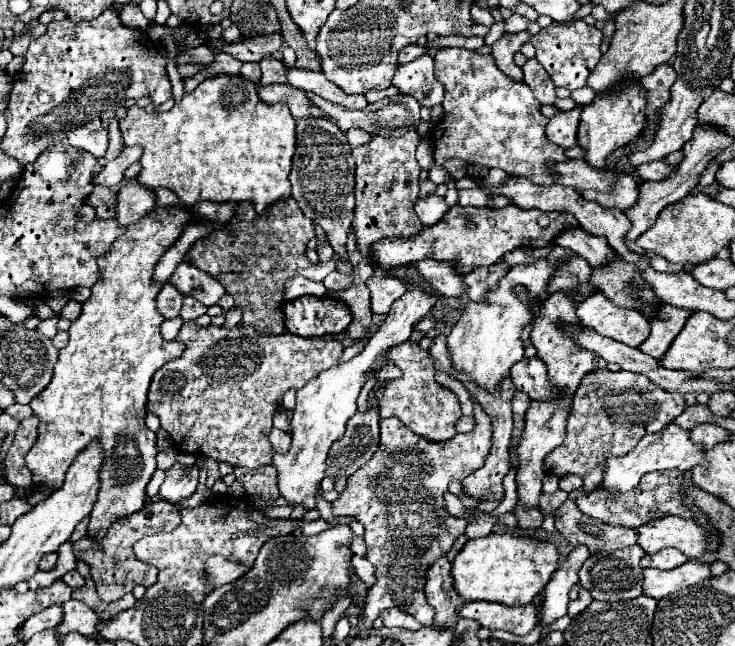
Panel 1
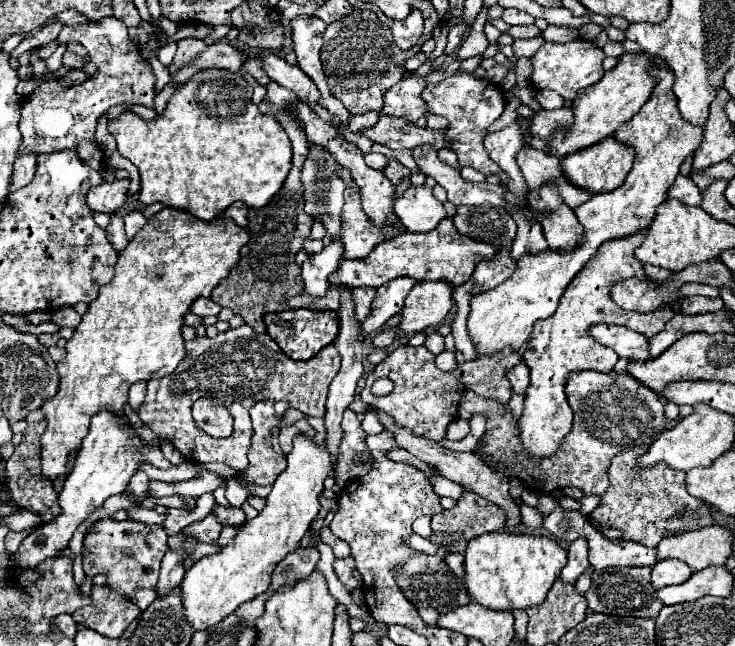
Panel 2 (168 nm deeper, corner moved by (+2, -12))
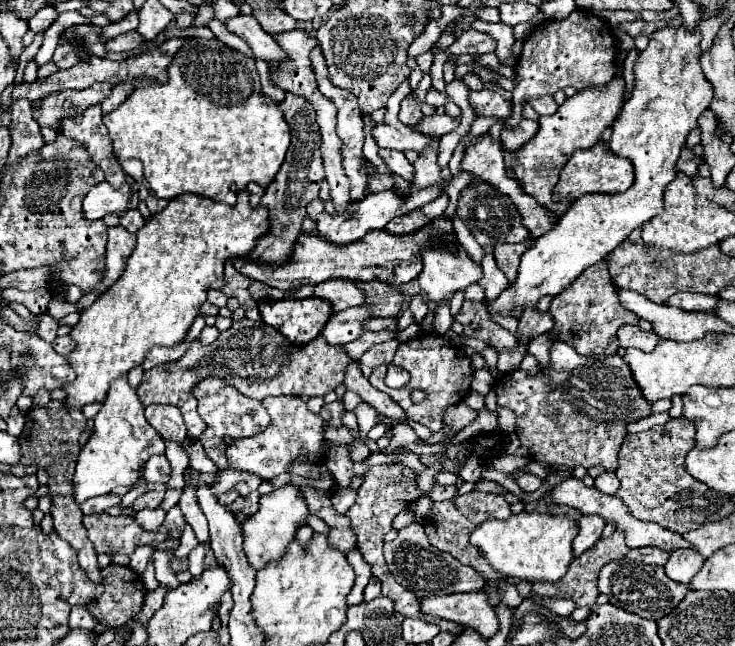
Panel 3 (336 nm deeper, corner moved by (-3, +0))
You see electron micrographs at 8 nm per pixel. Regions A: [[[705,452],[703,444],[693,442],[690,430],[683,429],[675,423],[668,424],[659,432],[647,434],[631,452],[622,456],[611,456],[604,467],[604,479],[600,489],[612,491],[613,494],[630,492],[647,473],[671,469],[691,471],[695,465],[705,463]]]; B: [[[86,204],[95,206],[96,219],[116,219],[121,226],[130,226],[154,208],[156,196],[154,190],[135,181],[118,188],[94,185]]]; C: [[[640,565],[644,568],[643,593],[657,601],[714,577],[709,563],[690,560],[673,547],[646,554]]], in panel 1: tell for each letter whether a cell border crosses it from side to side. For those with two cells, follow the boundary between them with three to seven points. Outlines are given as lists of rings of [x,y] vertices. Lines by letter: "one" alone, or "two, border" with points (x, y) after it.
A: one
B: two, border (117, 188), (115, 191), (114, 207), (116, 218)
C: two, border (689, 560), (671, 569), (653, 567), (646, 567), (644, 569)

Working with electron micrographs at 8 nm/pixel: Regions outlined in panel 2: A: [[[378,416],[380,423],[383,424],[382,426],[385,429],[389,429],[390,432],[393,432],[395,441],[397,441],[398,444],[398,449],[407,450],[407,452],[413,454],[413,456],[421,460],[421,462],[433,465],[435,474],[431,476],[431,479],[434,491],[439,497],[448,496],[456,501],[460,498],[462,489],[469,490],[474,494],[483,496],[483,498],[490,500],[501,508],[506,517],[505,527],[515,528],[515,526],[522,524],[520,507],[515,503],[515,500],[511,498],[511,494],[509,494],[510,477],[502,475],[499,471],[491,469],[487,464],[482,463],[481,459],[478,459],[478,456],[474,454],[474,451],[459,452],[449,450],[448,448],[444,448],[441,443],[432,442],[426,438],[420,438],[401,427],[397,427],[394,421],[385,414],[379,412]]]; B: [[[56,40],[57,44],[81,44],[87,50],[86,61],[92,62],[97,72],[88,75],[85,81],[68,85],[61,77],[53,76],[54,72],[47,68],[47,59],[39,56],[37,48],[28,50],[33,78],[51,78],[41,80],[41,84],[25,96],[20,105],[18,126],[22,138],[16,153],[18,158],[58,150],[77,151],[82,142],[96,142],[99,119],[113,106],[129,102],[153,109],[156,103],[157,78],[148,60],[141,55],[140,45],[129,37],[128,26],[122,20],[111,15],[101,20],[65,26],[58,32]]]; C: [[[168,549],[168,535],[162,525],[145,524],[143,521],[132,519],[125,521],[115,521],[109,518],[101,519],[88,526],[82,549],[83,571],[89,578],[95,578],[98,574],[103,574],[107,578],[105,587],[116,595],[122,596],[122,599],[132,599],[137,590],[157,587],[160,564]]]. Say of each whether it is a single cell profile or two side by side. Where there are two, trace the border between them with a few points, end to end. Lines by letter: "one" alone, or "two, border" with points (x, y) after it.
A: two, border (435, 472), (437, 471), (458, 483), (462, 488)
B: one
C: one

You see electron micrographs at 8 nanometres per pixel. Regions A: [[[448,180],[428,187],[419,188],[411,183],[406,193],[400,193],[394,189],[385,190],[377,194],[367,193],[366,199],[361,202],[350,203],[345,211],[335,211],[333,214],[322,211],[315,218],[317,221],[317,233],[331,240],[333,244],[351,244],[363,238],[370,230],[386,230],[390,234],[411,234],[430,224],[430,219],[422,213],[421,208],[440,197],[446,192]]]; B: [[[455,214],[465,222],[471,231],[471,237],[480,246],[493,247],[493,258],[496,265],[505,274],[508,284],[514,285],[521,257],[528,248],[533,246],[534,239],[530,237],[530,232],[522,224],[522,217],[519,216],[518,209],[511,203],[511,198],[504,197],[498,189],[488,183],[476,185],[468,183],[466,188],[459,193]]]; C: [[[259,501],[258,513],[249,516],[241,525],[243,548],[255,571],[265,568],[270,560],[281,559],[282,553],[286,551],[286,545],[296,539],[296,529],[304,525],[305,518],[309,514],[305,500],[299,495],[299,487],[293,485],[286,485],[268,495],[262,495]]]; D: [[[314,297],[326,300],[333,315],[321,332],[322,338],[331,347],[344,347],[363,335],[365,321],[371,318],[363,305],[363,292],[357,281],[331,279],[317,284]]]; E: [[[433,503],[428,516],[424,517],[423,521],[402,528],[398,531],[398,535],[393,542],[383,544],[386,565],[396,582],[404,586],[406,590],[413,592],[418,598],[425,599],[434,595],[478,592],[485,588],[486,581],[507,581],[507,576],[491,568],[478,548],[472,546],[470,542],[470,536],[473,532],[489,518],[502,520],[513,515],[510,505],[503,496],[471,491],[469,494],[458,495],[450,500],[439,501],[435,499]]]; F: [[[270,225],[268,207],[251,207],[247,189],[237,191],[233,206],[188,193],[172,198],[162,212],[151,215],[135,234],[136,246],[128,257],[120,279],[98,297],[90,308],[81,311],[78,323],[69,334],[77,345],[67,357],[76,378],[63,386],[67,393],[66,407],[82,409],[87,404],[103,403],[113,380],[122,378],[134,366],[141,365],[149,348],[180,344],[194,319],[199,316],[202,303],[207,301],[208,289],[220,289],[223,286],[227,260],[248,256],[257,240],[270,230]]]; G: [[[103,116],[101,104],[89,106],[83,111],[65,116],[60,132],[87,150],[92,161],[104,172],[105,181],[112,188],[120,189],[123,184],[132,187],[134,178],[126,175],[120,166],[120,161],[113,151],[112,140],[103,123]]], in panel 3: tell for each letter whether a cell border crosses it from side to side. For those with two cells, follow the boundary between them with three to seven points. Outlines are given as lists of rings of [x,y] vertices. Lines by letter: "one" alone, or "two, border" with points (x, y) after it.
A: two, border (420, 209), (417, 208), (408, 211), (404, 215), (399, 215), (391, 219), (382, 228)
B: two, border (529, 237), (518, 242), (500, 240), (495, 247)
C: one
D: two, border (362, 305), (352, 306), (333, 314)
E: two, border (421, 522), (426, 539), (432, 545), (475, 569), (485, 581)
F: one
G: one

